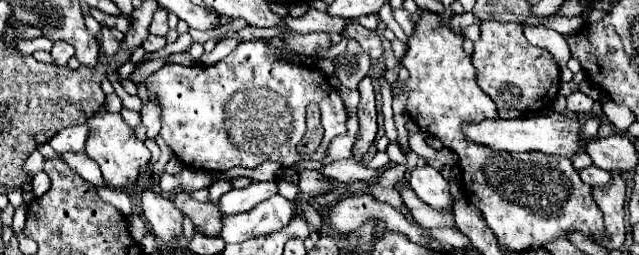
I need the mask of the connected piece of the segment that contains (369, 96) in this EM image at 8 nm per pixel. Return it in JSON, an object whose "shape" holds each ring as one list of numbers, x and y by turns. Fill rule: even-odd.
{"shape":[[365,76,359,84,361,92,361,104,359,104,359,124,361,124,361,134,359,140,355,142,353,156,363,158,367,148,373,144,377,136,377,108,375,108,375,86,369,76]]}

